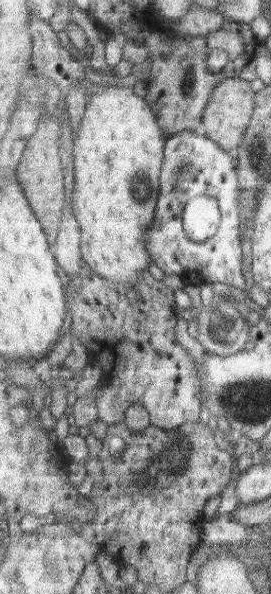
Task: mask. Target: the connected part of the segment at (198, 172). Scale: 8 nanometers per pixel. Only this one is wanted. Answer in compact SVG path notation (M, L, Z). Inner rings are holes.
M186 130L168 136L167 159L162 174L161 200L157 210L157 220L153 228L145 234L145 244L154 263L166 274L185 273L187 269L199 271L211 283L225 282L239 287L249 294L245 277L245 249L241 235L241 189L239 166L241 161L215 139L209 138L203 131ZM202 194L219 198L225 211L225 223L215 237L207 242L199 242L187 234L183 227L186 205L191 198Z

